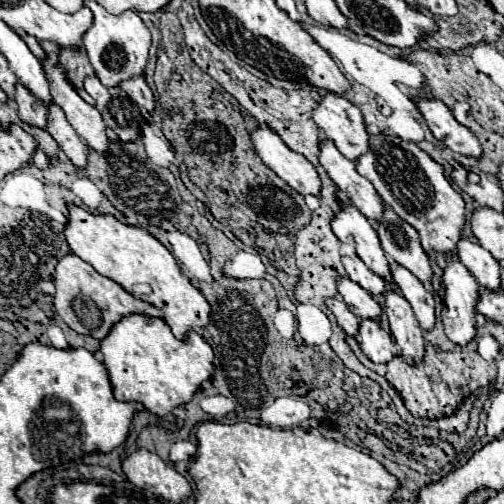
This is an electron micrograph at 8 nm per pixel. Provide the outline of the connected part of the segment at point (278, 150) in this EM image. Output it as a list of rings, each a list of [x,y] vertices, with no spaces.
[[[258,125],[250,133],[250,137],[260,159],[292,189],[296,189],[302,195],[318,195],[320,183],[314,165],[308,163],[302,155],[288,149],[270,125]]]

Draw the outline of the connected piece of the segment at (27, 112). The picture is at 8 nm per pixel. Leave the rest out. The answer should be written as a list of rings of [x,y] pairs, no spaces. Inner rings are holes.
[[[20,81],[16,85],[16,97],[14,99],[18,103],[18,113],[20,113],[22,121],[36,125],[36,127],[46,127],[48,105],[42,103],[40,99],[34,99],[34,95],[30,95],[30,89],[26,85],[22,85]]]

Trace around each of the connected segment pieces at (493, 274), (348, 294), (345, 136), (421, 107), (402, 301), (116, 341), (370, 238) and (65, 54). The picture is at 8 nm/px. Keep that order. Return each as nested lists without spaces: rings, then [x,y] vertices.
[[[462,237],[458,241],[458,257],[482,287],[488,287],[488,289],[500,287],[498,261],[480,243],[472,243],[466,237]]]
[[[340,277],[336,281],[338,285],[338,293],[342,295],[342,299],[346,301],[346,305],[350,307],[350,311],[356,315],[356,317],[368,317],[368,319],[378,319],[382,309],[380,305],[372,299],[372,295],[362,289],[356,281],[352,281],[350,277]]]
[[[336,93],[322,95],[312,117],[324,135],[336,143],[340,153],[356,161],[368,151],[368,133],[360,109]]]
[[[414,97],[414,103],[418,111],[422,113],[426,125],[430,127],[432,135],[446,147],[450,147],[456,153],[468,155],[468,157],[480,157],[482,149],[478,139],[470,129],[460,125],[452,111],[436,97]]]
[[[386,291],[384,311],[390,319],[390,331],[404,359],[410,359],[410,363],[420,363],[424,357],[424,337],[406,297],[398,291]]]
[[[138,313],[122,317],[100,341],[100,359],[118,401],[138,401],[168,421],[174,419],[172,409],[188,403],[214,373],[212,347],[198,331],[190,331],[186,339],[176,339],[164,319]]]
[[[338,201],[338,209],[332,219],[332,231],[342,243],[350,243],[356,249],[358,257],[374,273],[382,275],[386,281],[392,283],[390,267],[374,227],[350,201]]]
[[[80,47],[80,49],[60,49],[58,63],[66,69],[68,79],[70,79],[70,83],[72,83],[76,89],[82,87],[84,77],[96,75],[96,71],[94,71],[94,67],[90,65],[88,55],[86,55],[86,51],[84,51],[82,47]]]

